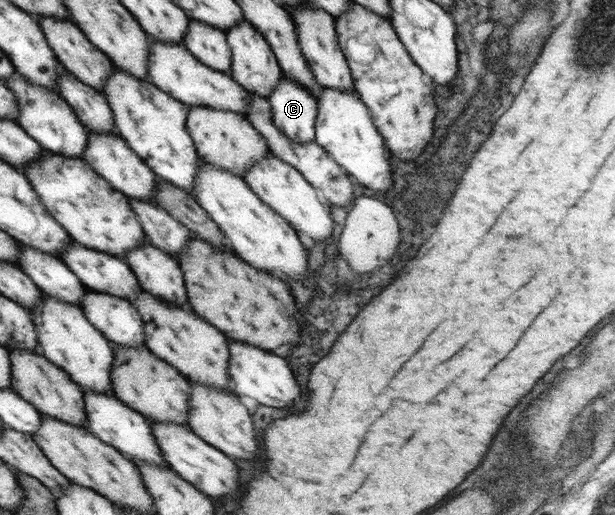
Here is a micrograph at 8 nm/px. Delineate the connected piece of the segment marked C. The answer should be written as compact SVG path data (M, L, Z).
M285 74L268 97L273 125L297 145L315 141L318 102L304 85Z

